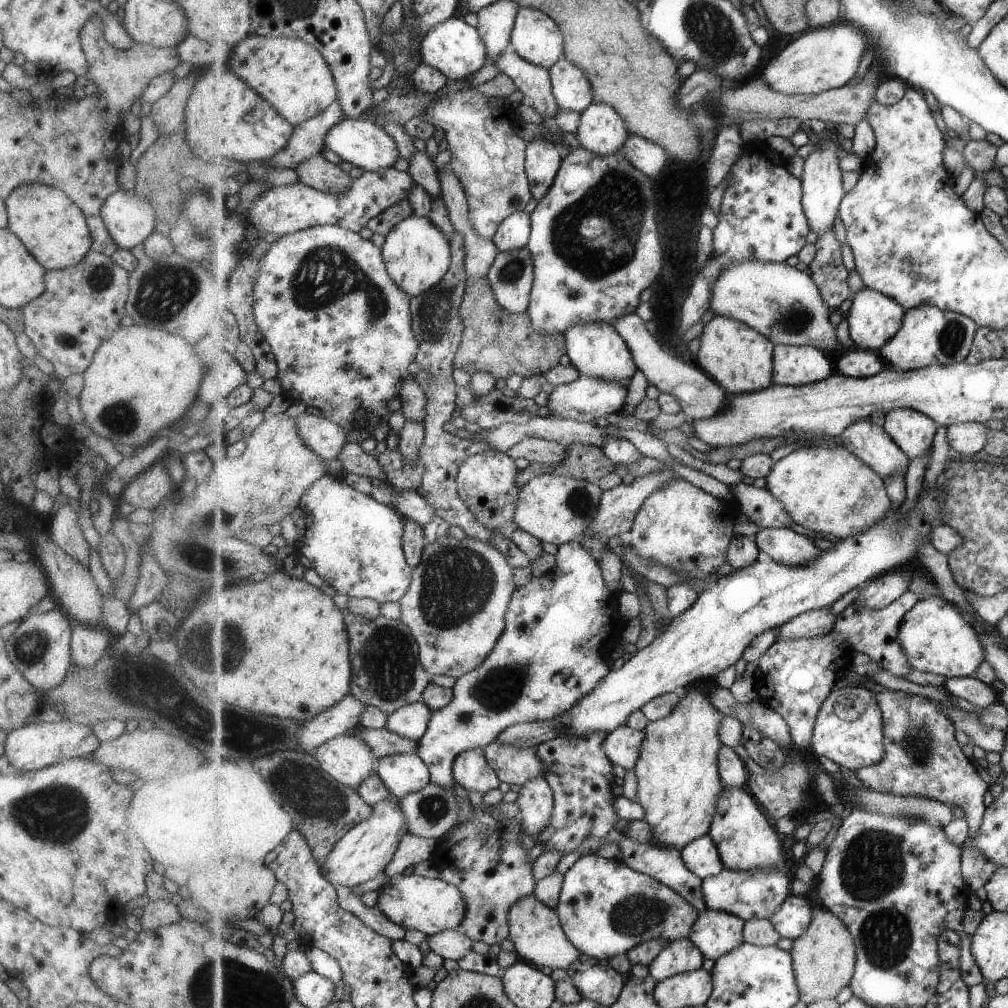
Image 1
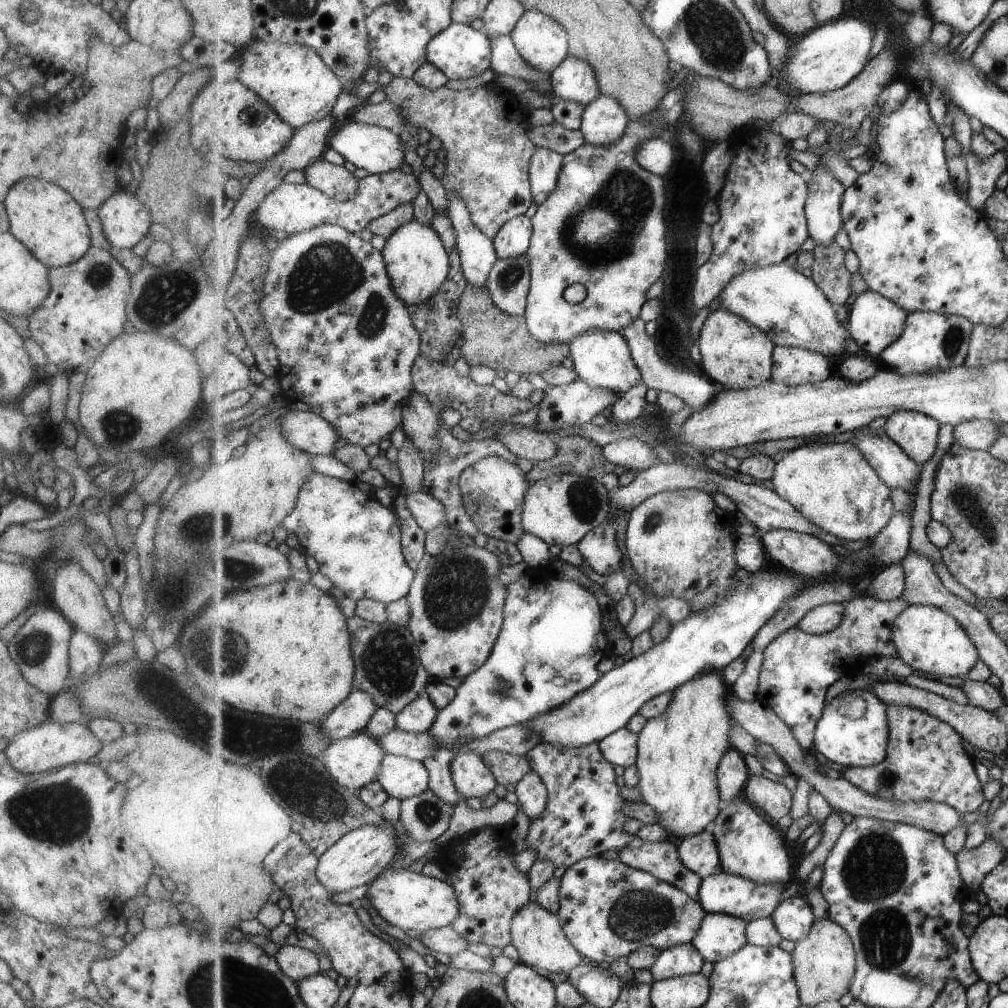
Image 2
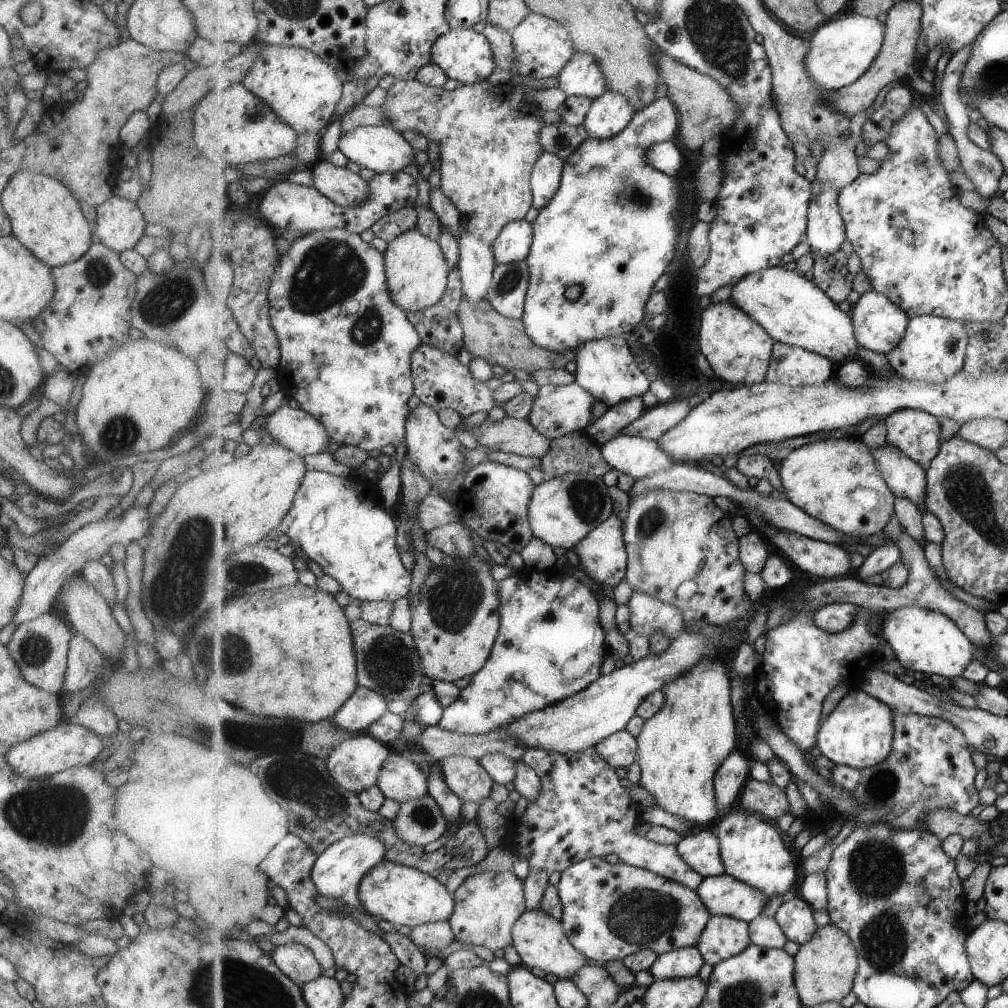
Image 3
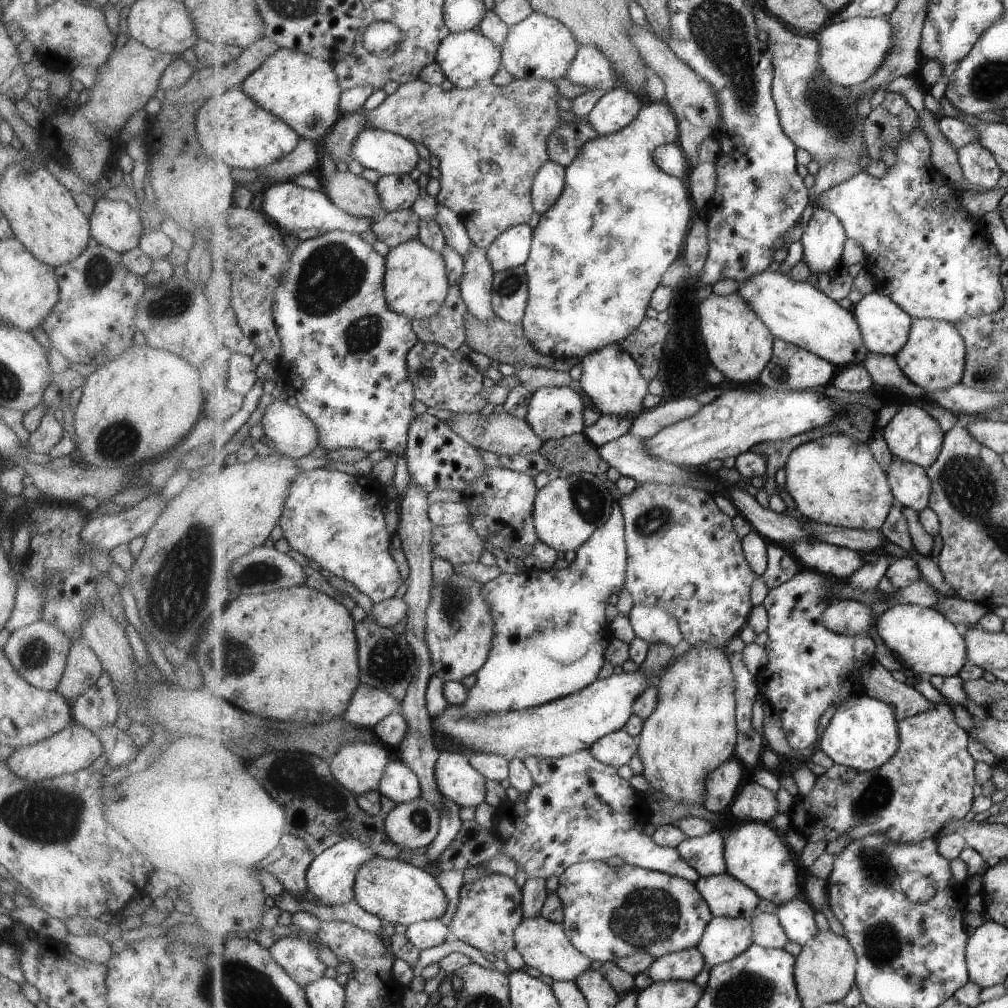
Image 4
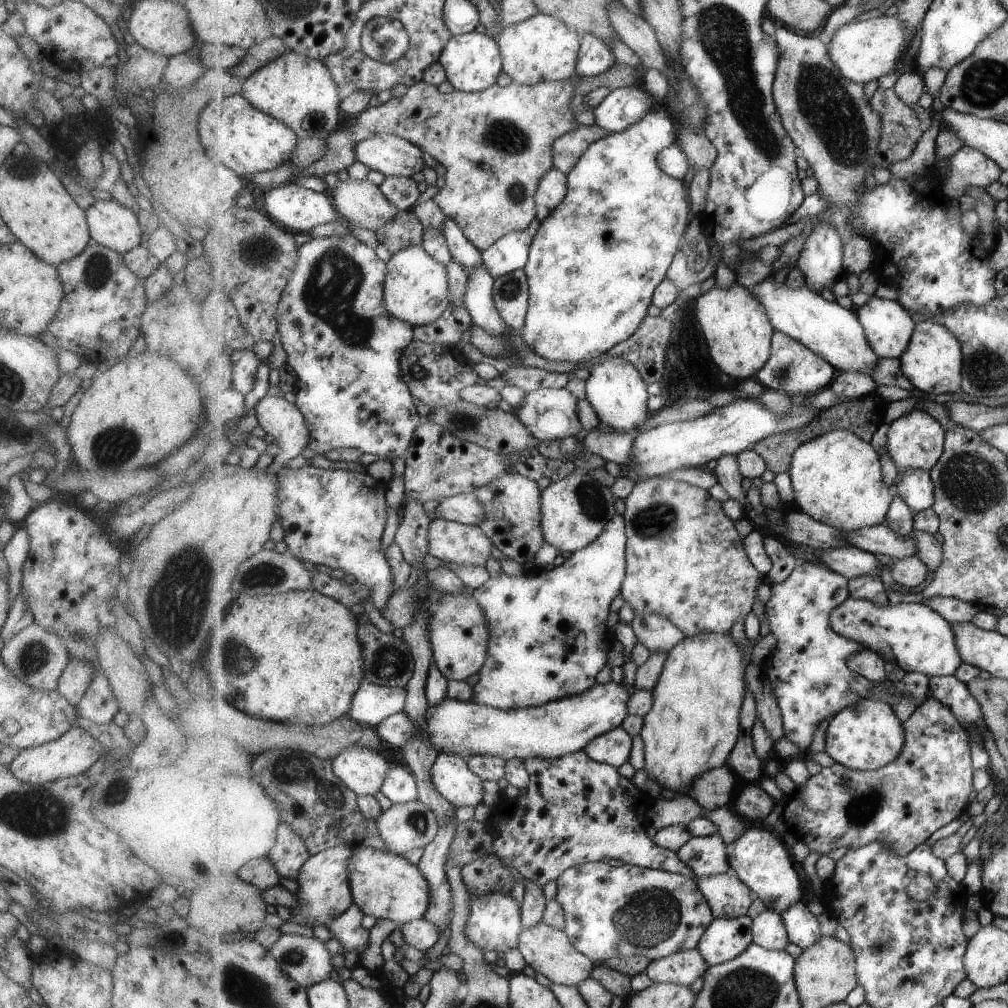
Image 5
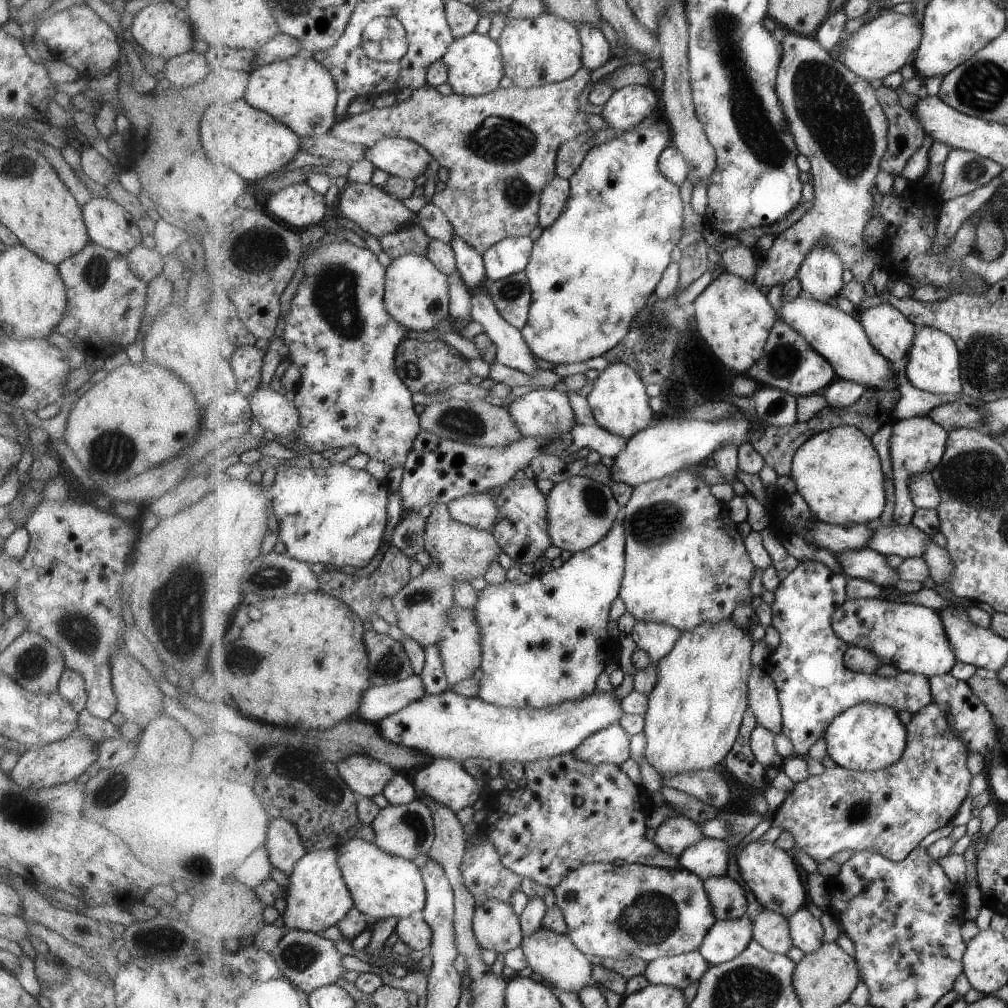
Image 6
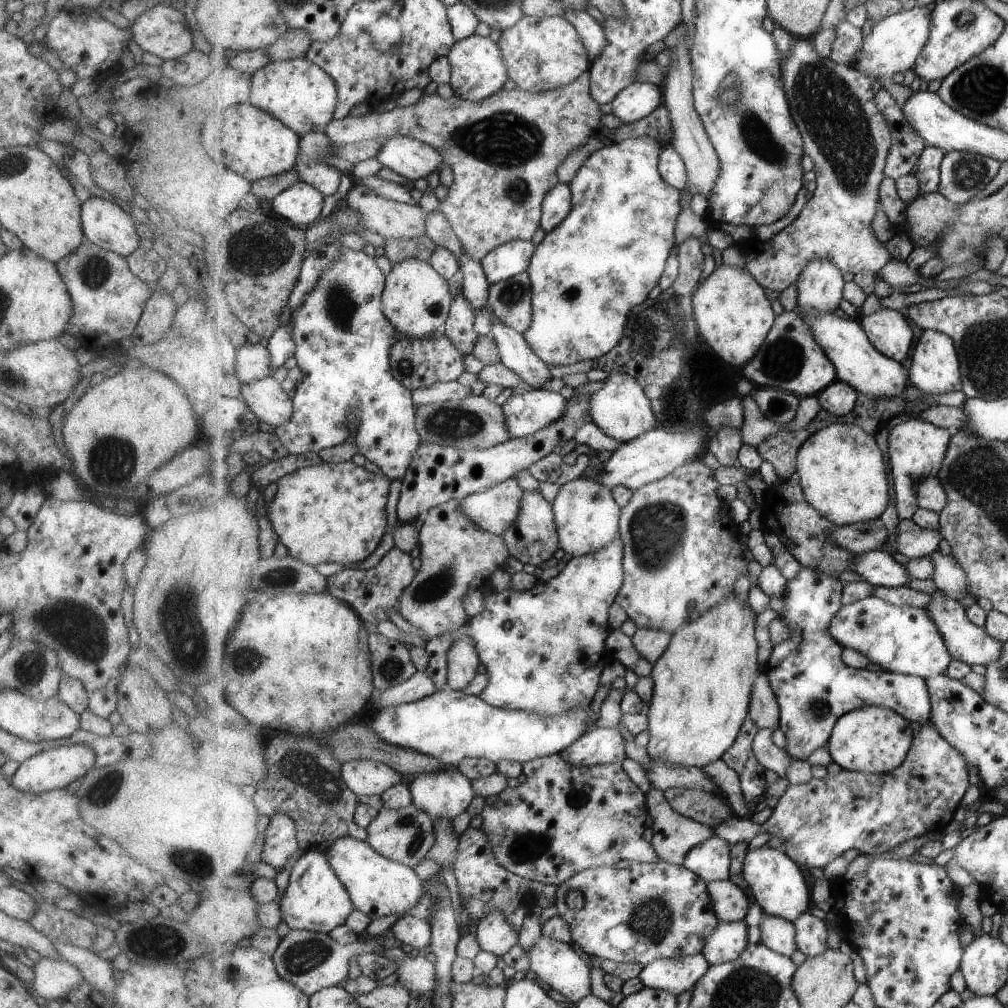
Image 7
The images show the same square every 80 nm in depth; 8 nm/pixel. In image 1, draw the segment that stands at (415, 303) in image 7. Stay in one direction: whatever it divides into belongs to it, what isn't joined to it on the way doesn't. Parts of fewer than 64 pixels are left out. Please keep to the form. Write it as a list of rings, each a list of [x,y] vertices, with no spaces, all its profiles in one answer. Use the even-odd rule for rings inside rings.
[[[411,214],[397,224],[396,229],[387,237],[382,246],[389,275],[397,286],[401,286],[409,296],[421,296],[433,289],[437,282],[449,273],[452,262],[452,240],[440,227],[437,227],[428,216]]]

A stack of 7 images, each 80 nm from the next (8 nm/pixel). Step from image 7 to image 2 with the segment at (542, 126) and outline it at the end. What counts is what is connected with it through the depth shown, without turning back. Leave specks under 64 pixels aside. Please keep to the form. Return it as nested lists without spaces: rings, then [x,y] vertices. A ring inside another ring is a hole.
[[[394,77],[384,91],[386,99],[404,111],[407,122],[424,127],[432,136],[441,140],[447,168],[440,179],[449,192],[458,193],[467,201],[473,222],[481,232],[494,239],[506,222],[529,210],[529,206],[535,201],[530,181],[530,165],[538,146],[530,137],[533,126],[529,120],[531,110],[521,105],[510,90],[502,89],[492,82],[462,91],[454,91],[447,86],[430,89],[414,78]]]

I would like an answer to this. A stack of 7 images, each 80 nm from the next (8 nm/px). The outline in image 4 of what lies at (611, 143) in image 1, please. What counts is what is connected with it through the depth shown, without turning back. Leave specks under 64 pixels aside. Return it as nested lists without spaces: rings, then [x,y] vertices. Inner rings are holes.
[[[625,86],[615,87],[599,99],[586,120],[601,135],[616,133],[637,118],[645,103],[637,93],[627,90]]]

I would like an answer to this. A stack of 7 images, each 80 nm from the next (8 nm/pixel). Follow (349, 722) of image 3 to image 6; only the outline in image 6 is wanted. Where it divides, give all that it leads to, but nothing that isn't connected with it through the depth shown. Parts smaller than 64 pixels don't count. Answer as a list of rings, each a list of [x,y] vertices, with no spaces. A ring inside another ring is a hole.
[[[414,674],[412,677],[390,685],[372,684],[362,695],[359,717],[379,724],[384,718],[403,710],[403,708],[409,706],[412,702],[418,701],[425,695],[426,688],[420,674]]]

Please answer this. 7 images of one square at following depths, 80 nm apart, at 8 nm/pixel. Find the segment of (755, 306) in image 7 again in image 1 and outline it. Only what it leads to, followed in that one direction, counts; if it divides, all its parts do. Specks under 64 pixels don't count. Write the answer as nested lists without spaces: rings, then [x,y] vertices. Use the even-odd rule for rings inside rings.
[[[714,316],[704,326],[700,336],[700,348],[697,355],[699,368],[714,379],[731,396],[737,394],[751,394],[773,386],[774,380],[774,350],[776,345],[743,322],[733,318]]]

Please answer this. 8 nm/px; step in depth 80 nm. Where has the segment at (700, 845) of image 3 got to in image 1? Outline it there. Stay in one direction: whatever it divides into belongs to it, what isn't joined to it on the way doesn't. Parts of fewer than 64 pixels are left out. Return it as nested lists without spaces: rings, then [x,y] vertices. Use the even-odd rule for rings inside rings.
[[[710,834],[691,842],[681,851],[685,865],[701,879],[720,874],[725,866]]]

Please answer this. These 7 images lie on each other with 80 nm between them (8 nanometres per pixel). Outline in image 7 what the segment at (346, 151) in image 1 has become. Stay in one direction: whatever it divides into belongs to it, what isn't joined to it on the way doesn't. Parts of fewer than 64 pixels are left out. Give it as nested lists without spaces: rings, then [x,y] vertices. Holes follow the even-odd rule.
[[[397,135],[381,147],[377,160],[411,181],[425,179],[445,165],[440,150],[419,139]]]

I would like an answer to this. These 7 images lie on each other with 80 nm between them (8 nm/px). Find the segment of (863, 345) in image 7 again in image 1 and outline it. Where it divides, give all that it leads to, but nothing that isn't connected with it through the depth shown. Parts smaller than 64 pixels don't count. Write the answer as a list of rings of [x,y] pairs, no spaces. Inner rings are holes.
[[[761,260],[733,262],[729,268],[725,268],[721,272],[717,282],[713,284],[712,294],[710,310],[715,316],[725,316],[725,318],[733,318],[737,322],[743,322],[767,336],[776,346],[813,346],[834,357],[841,352],[841,345],[837,340],[837,328],[831,322],[833,310],[825,304],[821,292],[818,291],[817,284],[813,282],[808,270],[801,272],[799,268],[791,268],[789,264],[761,262]]]

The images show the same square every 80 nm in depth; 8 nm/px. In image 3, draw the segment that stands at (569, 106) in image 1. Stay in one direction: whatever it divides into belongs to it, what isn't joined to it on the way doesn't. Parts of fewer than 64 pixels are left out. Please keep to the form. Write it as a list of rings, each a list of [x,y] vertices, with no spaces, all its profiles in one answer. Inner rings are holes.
[[[576,51],[559,73],[559,88],[569,95],[595,100],[608,90],[608,80],[600,62],[589,53]]]

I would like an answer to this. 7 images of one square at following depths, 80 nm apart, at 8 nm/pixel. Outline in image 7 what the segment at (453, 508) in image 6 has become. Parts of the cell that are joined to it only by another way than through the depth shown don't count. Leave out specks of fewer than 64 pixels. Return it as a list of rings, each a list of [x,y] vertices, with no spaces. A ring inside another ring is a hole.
[[[515,478],[460,500],[461,510],[486,531],[502,535],[516,520],[523,490]]]

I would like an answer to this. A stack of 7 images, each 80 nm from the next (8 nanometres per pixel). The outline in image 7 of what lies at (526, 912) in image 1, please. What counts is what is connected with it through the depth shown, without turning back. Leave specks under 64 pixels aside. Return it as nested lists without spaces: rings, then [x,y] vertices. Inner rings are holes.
[[[543,935],[529,952],[532,970],[537,976],[546,982],[551,990],[555,990],[566,996],[572,1003],[577,1004],[592,992],[592,968],[581,958],[581,954],[573,948],[572,943]]]

